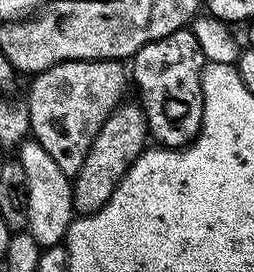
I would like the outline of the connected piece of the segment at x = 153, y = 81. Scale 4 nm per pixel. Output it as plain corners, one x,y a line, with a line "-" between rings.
190,27
141,46
130,61
134,87
139,87
137,100
143,106
150,139
156,145
185,148
198,136
203,125
203,66
201,44

